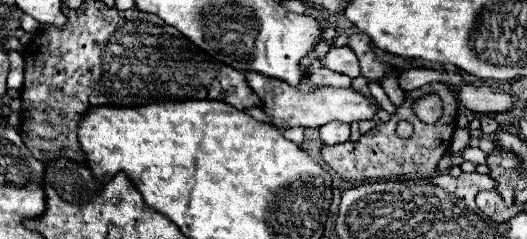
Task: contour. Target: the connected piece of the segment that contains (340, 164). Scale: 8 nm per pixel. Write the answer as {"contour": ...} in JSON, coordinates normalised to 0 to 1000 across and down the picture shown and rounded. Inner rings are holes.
{"contour":[[[843,351],[843,477],[831,494],[827,519],[812,527],[805,510],[797,510],[778,444],[782,427],[808,393],[808,368],[789,368],[770,385],[770,410],[759,444],[751,444],[751,469],[740,485],[736,510],[717,519],[713,536],[706,536],[702,552],[687,561],[679,594],[653,594],[653,603],[634,603],[634,611],[611,611],[607,644],[611,669],[653,753],[660,762],[679,762],[679,770],[694,770],[694,762],[721,762],[721,753],[759,753],[770,736],[797,736],[797,745],[820,745],[827,728],[827,686],[831,669],[854,628],[854,594],[858,594],[858,561],[865,536],[865,460],[869,460],[869,418],[861,402],[861,385]],[[759,502],[774,502],[786,519],[786,561],[778,577],[755,577],[751,569],[751,510]]]}

